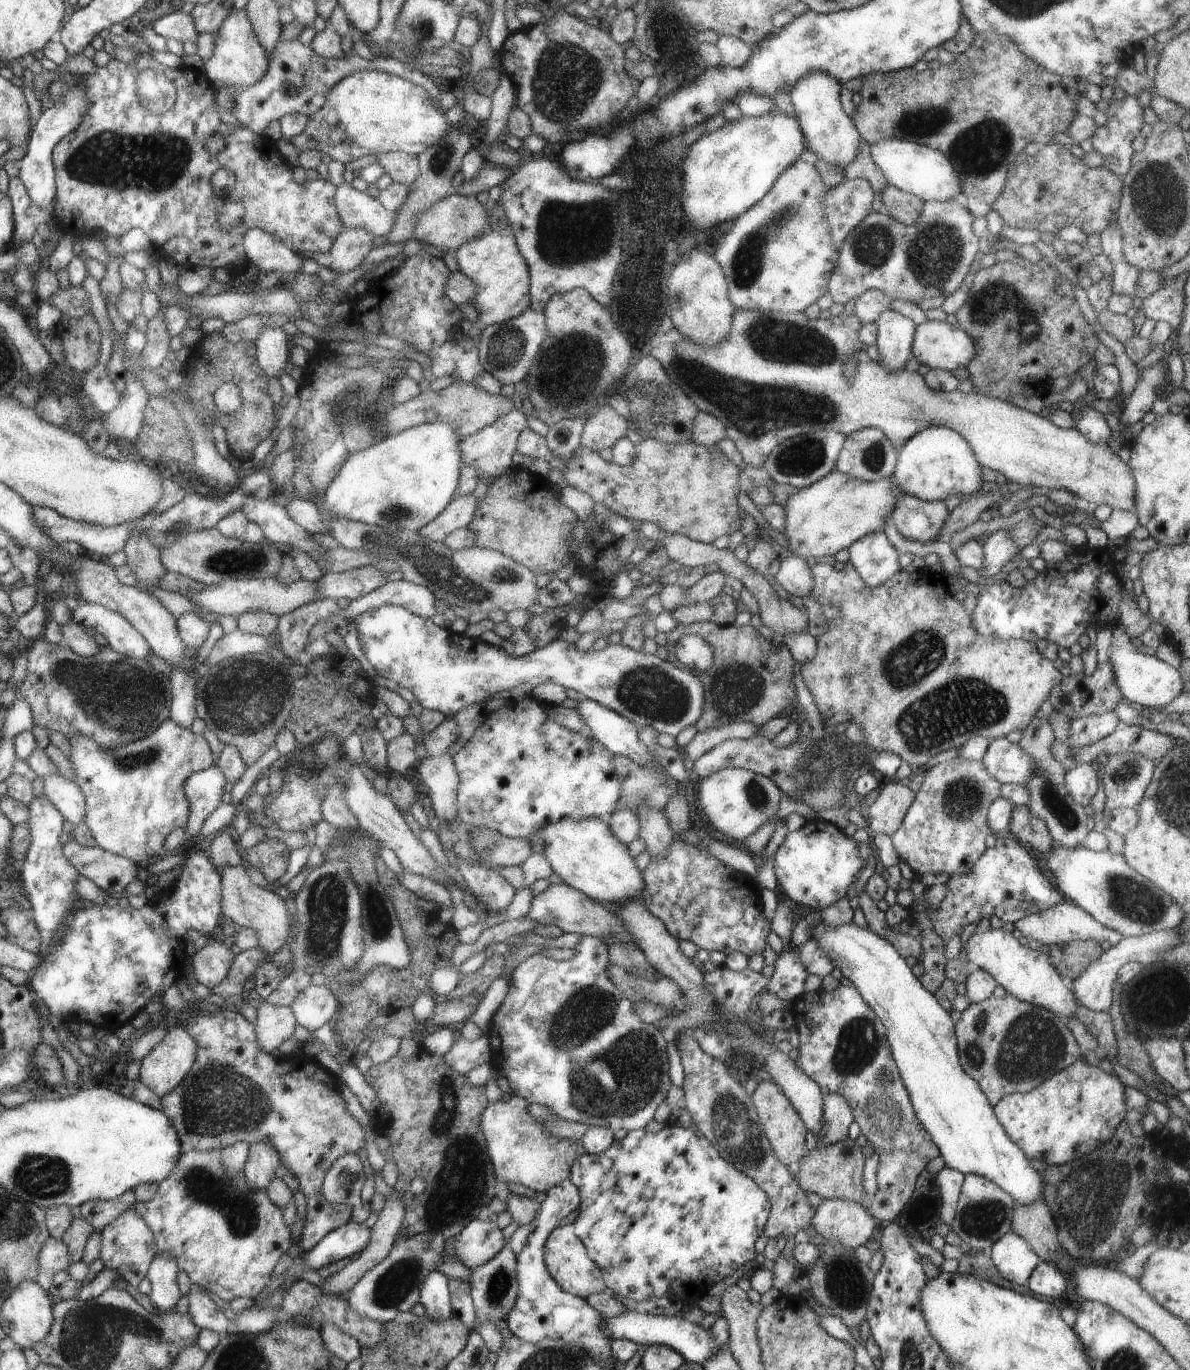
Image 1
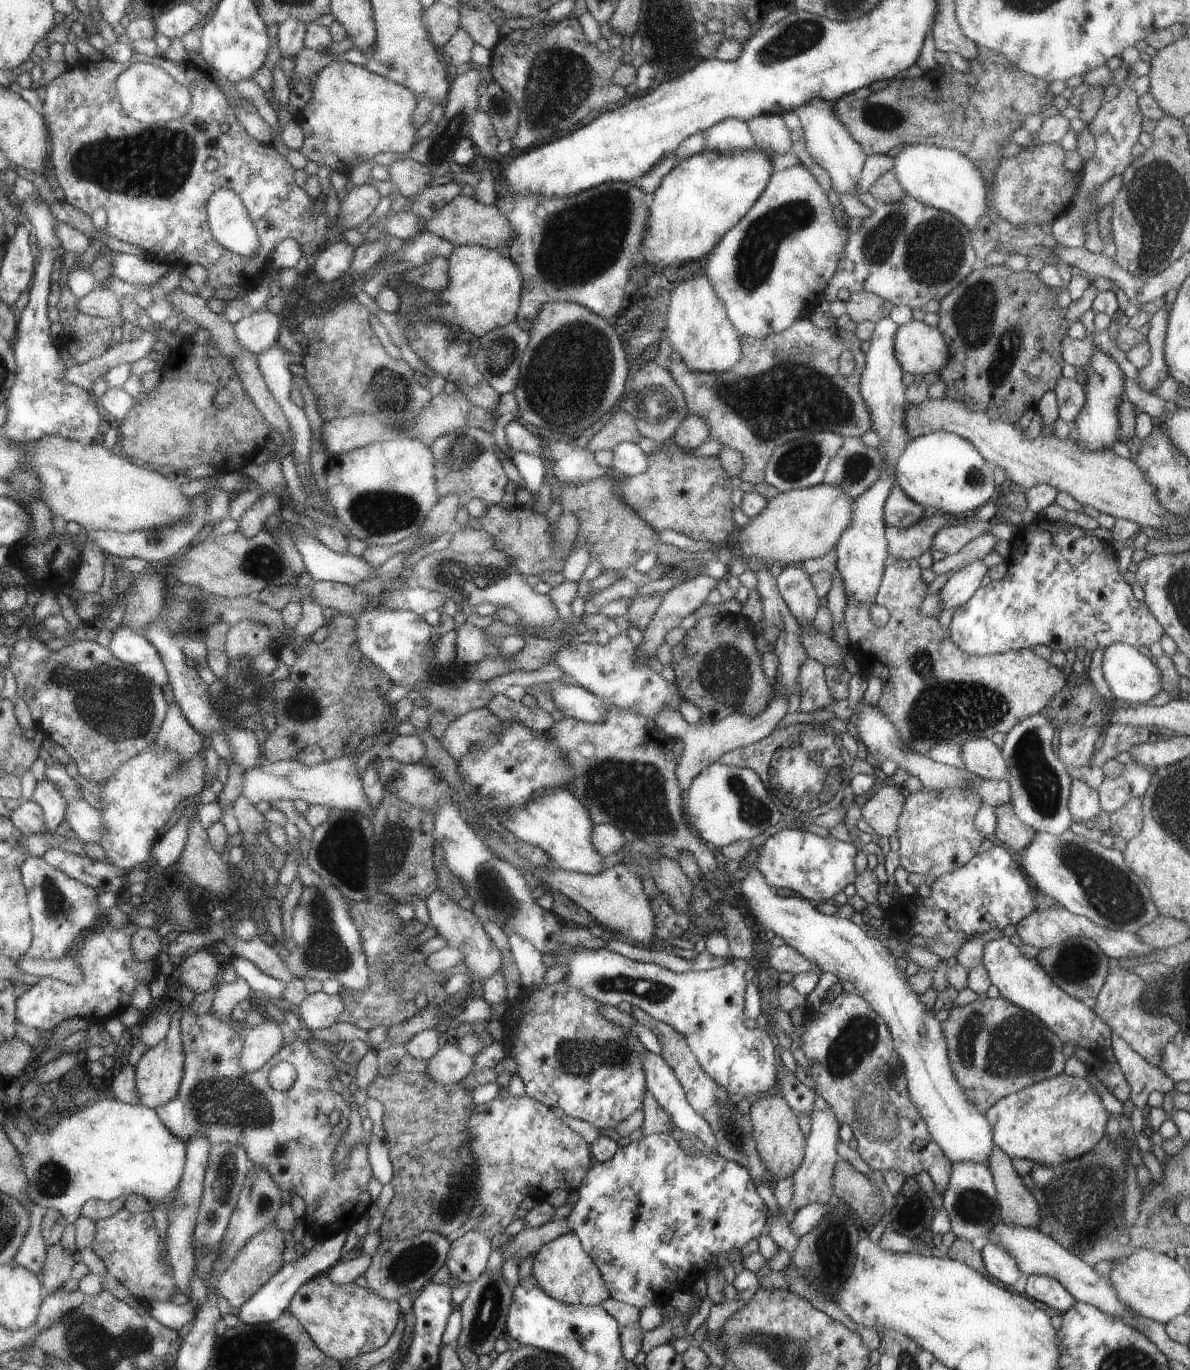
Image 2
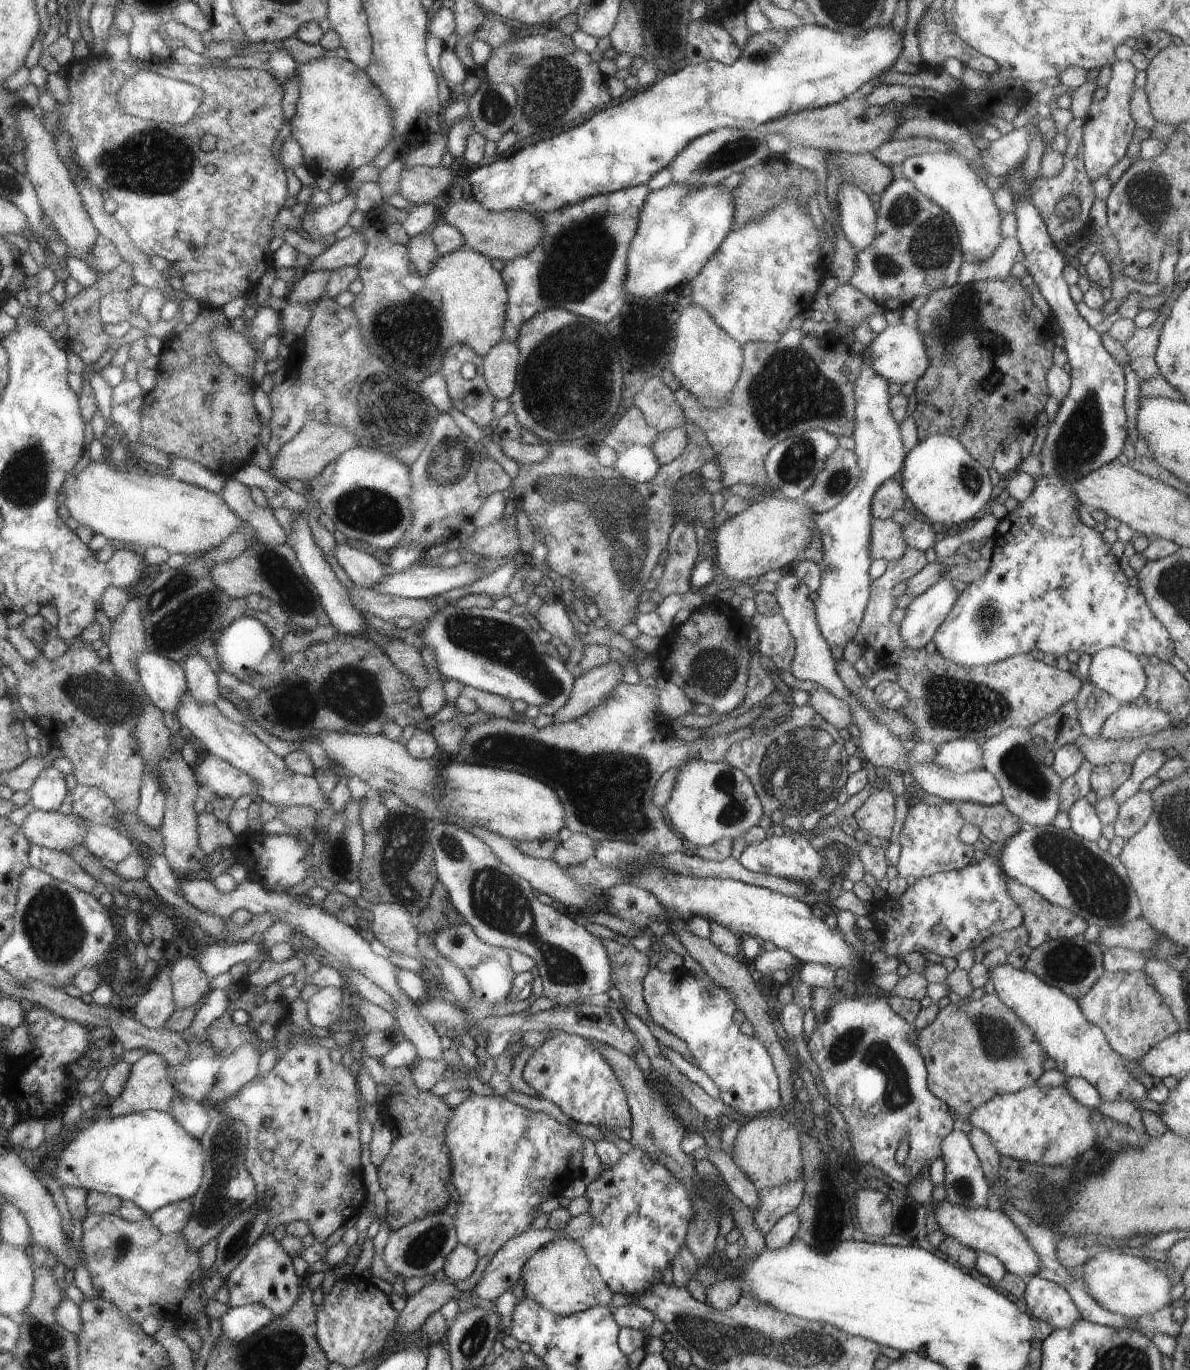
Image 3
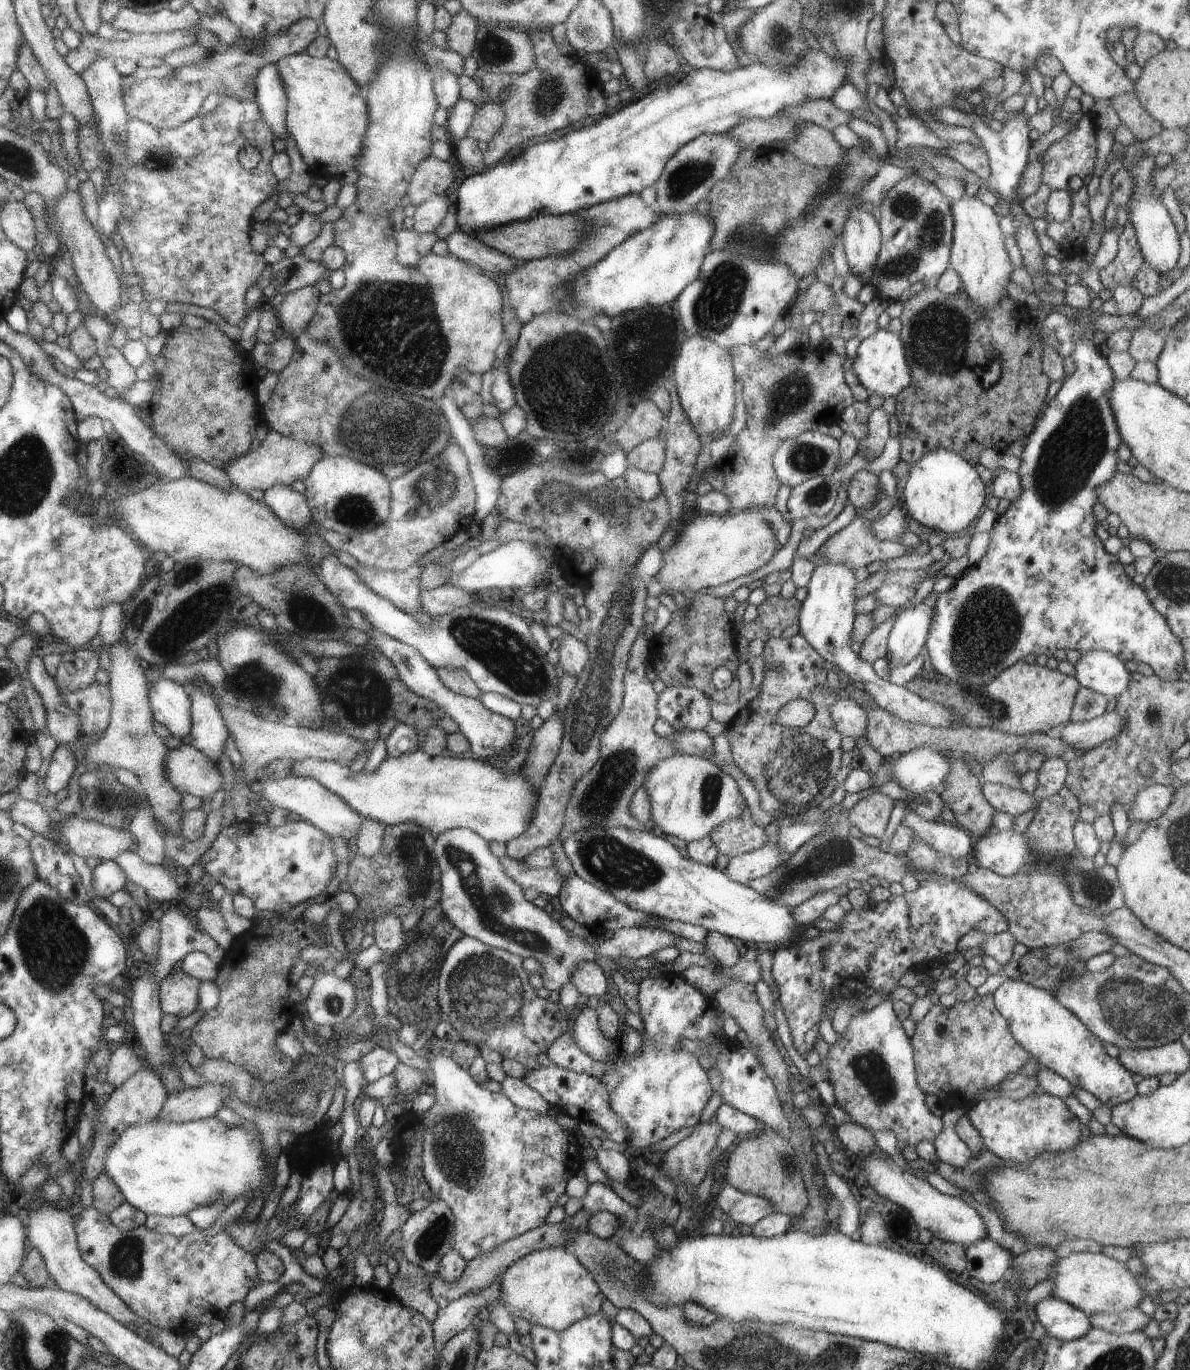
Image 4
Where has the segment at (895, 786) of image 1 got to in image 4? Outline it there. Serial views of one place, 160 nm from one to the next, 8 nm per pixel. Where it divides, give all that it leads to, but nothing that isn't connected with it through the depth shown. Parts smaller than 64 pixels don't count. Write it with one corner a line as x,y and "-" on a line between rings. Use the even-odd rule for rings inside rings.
872,790
849,810
849,822
856,826
865,837
885,839
884,830
894,808
894,799

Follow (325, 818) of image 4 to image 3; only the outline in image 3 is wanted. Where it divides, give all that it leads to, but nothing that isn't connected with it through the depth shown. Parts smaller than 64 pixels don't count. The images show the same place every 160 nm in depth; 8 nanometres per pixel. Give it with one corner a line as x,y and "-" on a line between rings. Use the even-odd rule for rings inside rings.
188,690
184,694
180,706
175,712
181,728
188,728
192,739
206,746
207,752
215,754
218,758
229,762
234,768
248,774
257,785
262,800
276,806
279,812
294,805
302,805
310,807
318,813
328,806
329,798
323,793
322,787
315,779
314,774
293,773
285,765
282,757
276,755
272,748
260,741
246,727
224,717
214,705
197,703

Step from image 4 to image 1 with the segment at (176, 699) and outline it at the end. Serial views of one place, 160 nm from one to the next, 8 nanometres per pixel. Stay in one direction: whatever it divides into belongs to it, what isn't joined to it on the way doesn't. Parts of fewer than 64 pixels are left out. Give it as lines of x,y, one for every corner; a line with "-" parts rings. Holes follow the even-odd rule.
81,599
71,616
84,628
96,628
108,640
108,646
123,657
149,662
148,641
121,614

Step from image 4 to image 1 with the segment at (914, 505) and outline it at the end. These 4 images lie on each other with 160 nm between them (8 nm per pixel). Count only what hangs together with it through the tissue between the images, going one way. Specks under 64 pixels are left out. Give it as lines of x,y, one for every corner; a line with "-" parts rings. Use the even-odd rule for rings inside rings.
931,426
916,433
898,451
892,474
897,488
923,501
944,501
956,494
966,498
976,495
987,483
982,479
982,465
968,441
948,427

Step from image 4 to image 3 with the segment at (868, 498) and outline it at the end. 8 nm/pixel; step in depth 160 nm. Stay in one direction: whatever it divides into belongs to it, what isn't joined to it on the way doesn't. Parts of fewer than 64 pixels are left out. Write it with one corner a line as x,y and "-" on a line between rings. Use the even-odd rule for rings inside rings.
889,478
872,496
871,513
874,519
890,519
894,510
911,510
899,478

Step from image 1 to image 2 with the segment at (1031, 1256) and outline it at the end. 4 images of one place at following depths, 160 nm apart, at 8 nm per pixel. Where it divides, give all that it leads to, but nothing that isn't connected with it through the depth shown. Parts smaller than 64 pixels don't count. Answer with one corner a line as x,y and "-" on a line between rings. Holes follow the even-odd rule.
988,1243
981,1250
985,1274
1002,1282
1003,1286
1018,1294
1024,1294
1027,1277
1018,1270
1014,1257
999,1246

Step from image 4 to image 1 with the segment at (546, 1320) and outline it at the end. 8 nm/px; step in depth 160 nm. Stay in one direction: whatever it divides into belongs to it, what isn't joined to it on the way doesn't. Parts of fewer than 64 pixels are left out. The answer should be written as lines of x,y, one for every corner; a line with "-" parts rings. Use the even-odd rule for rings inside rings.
568,1224
553,1230
546,1242
545,1260
547,1268
561,1288
574,1296
586,1299
588,1295
606,1290
602,1273
594,1259
587,1252
587,1247
580,1240
574,1224

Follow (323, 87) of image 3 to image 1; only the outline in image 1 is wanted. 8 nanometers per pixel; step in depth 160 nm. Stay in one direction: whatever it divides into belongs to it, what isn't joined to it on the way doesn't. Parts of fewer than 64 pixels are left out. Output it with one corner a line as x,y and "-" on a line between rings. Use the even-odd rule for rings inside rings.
354,71
331,88
326,95
324,106
308,117
305,129
298,136
288,141
294,144
300,153
317,150
328,154
333,160
333,165
338,167
368,153
379,155
400,151
418,156
428,147
439,143
448,130
451,131
451,128
456,126
446,122
444,112
439,107
438,101
430,99
427,95
426,88
412,81
383,71

